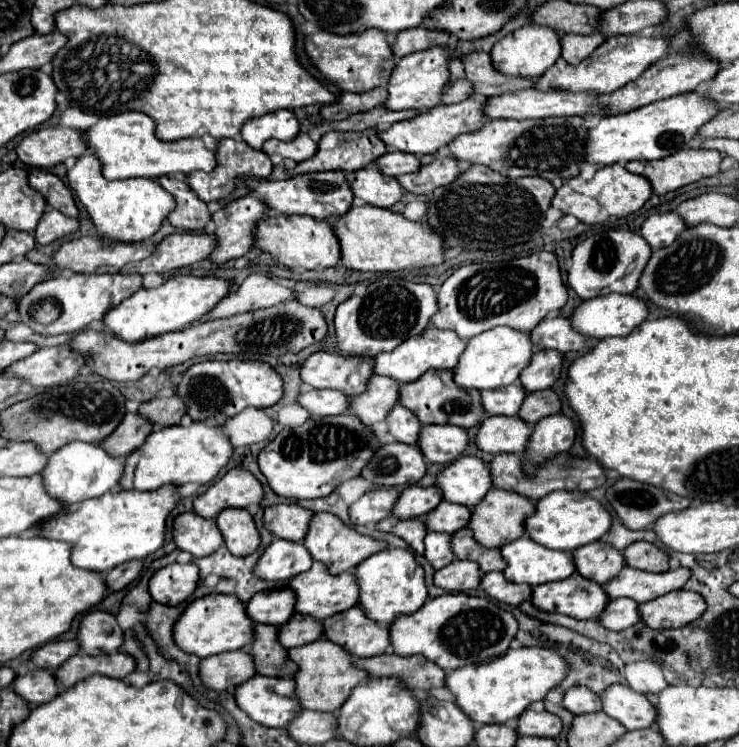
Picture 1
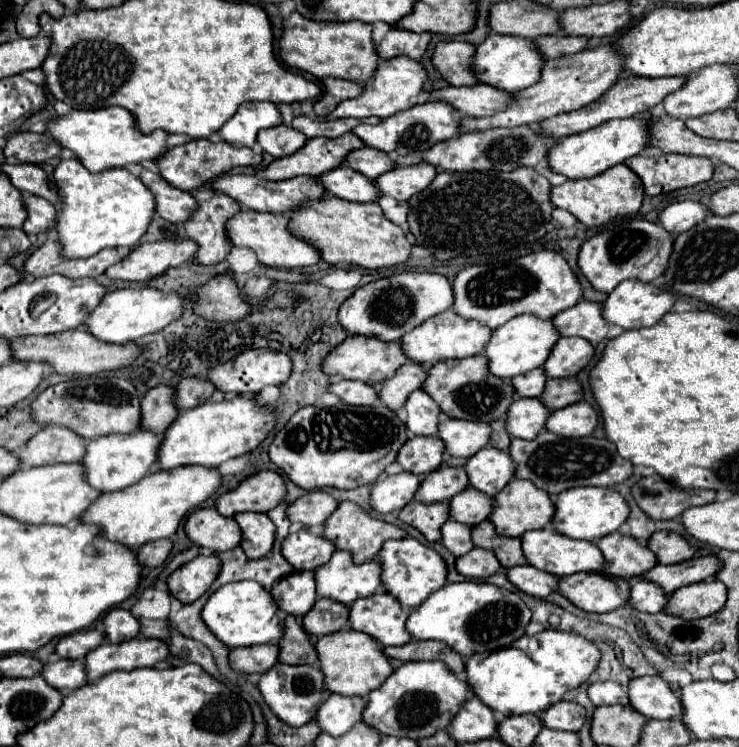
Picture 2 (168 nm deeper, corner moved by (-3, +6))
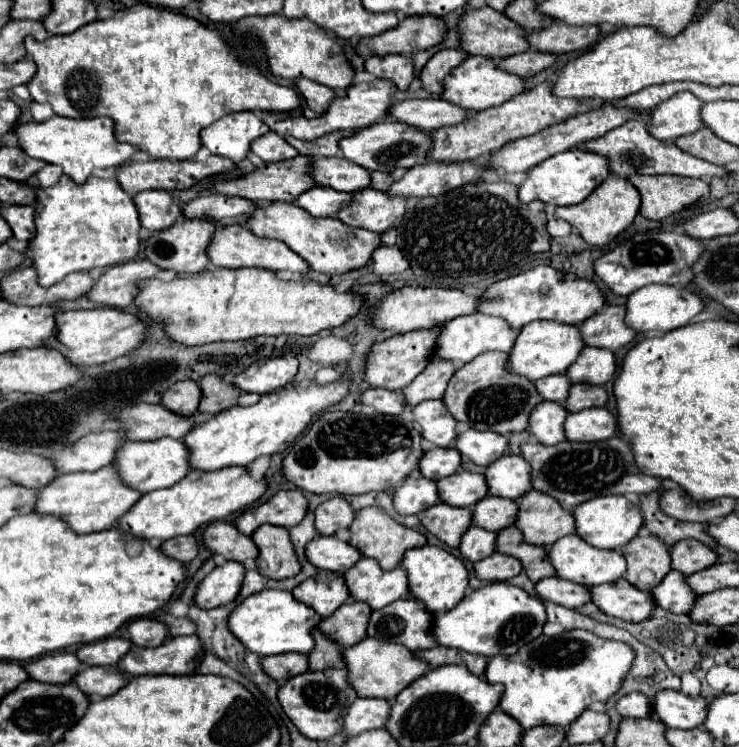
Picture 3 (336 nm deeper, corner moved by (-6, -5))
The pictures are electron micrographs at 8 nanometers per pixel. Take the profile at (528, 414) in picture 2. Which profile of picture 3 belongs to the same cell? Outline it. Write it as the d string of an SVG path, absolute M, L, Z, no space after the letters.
M541 402L531 412L529 432L541 444L559 444L565 440L563 422L567 418L567 408L557 402Z

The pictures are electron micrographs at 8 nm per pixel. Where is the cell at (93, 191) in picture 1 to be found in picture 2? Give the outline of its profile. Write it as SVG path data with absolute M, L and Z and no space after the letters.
M64 159L54 169L56 187L62 201L62 213L56 217L58 241L64 245L64 257L92 257L106 247L138 245L156 213L154 193L126 169L108 173L90 173L80 161Z

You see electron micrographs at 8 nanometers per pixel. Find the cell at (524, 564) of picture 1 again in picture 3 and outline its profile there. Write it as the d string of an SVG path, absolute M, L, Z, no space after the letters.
M571 534L567 538L557 540L549 550L549 558L551 558L551 564L555 566L559 578L575 580L577 584L587 584L587 586L599 586L599 584L615 582L615 580L623 578L627 572L627 562L625 562L621 552L595 548L595 546L587 544L585 540L581 540L577 534Z

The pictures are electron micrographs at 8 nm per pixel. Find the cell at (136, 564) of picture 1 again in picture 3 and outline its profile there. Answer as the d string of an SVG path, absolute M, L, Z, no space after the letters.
M187 534L187 536L177 536L177 538L171 538L171 540L165 540L161 544L161 550L175 558L175 560L181 560L181 562L191 562L195 556L197 556L197 540L193 534Z

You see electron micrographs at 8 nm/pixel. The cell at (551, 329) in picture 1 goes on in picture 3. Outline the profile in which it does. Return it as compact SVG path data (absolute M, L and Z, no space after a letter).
M607 306L585 320L579 328L583 328L587 346L609 348L611 352L627 346L637 334L625 324L625 306Z

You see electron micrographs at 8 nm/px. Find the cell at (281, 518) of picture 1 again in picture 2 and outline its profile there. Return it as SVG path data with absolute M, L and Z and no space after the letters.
M312 491L298 497L294 503L288 505L286 515L290 523L302 523L304 527L318 527L332 515L338 507L338 501L328 497L324 491Z

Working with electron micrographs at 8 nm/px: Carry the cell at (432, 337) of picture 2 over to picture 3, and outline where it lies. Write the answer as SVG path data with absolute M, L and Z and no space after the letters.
M475 312L469 316L459 316L459 318L445 324L445 328L437 340L437 356L445 358L445 360L453 360L457 364L461 362L461 366L463 366L469 360L473 360L475 356L489 352L489 350L511 352L517 336L519 336L519 330L511 328L505 320L501 320L497 316L487 316L487 314Z

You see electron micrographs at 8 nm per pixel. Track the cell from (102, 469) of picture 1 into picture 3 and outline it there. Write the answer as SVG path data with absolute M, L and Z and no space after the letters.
M159 438L151 442L129 442L129 444L123 444L123 448L119 448L119 456L115 458L115 464L125 484L147 494L151 490L169 488L191 472L187 450L189 448L185 446L185 442L175 438Z

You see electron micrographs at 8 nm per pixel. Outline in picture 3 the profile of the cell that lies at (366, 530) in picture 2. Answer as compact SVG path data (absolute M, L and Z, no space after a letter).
M371 506L371 508L365 508L361 512L357 512L355 516L357 520L351 524L351 544L355 548L359 548L359 552L367 558L375 558L379 560L379 566L391 570L391 568L397 568L403 560L403 554L405 550L411 550L411 548L417 548L417 546L425 546L427 544L427 538L419 532L419 530L413 530L413 528L407 528L399 522L395 522L383 508L379 506Z

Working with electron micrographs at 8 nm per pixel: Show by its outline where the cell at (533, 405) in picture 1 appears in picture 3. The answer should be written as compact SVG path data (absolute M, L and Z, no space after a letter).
M573 384L569 398L565 402L569 412L579 412L593 406L605 406L607 390L605 386L591 386L591 384Z

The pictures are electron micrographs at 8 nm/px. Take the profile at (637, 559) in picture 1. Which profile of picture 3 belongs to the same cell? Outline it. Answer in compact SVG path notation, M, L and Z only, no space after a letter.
M691 538L675 544L671 550L671 558L673 558L671 566L675 570L683 572L685 576L695 574L699 570L705 570L705 568L719 562L719 556L709 546L705 546L699 540L691 540Z

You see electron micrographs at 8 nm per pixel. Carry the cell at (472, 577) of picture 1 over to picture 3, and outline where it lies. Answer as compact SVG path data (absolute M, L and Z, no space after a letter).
M495 552L475 564L477 578L487 580L487 582L505 582L505 580L517 576L521 570L523 570L523 566L517 558L505 556L499 552Z

